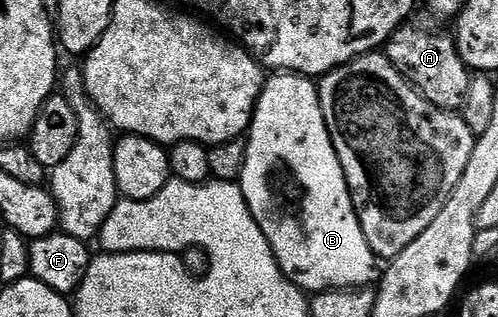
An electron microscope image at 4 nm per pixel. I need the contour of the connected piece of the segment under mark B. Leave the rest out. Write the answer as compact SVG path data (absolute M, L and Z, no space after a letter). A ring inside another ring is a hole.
M272 73L264 81L259 101L255 103L245 145L247 155L241 179L243 195L265 240L269 240L283 275L304 292L370 287L377 278L377 259L365 240L365 232L361 232L345 172L321 112L316 83L301 74Z

